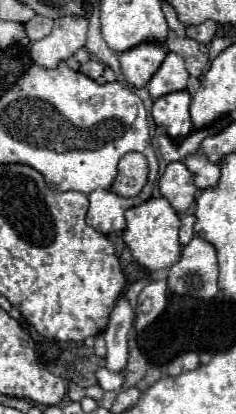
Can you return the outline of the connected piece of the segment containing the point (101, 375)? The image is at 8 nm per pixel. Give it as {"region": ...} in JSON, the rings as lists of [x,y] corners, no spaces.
{"region":[[[100,368],[96,372],[96,378],[104,390],[120,390],[122,382],[124,382],[122,374],[112,374],[112,372],[108,372],[108,368]]]}

